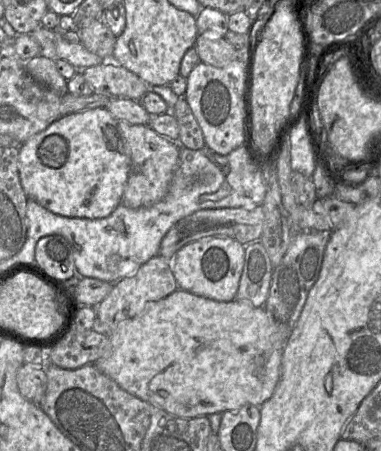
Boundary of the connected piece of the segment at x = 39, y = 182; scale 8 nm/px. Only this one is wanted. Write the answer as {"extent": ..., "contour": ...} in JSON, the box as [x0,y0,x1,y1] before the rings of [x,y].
{"extent":[19,108,131,217],"contour":[[[107,108],[71,113],[21,144],[19,175],[28,199],[65,217],[108,217],[122,203],[131,169],[118,122]]]}

